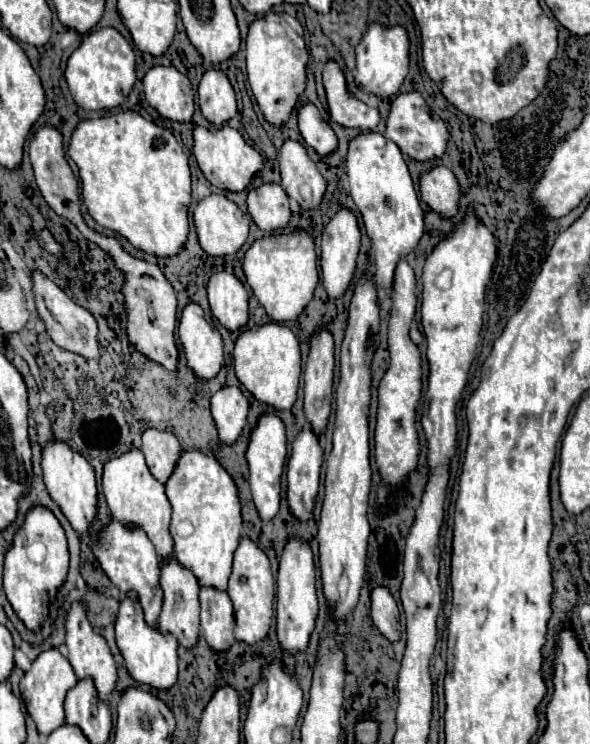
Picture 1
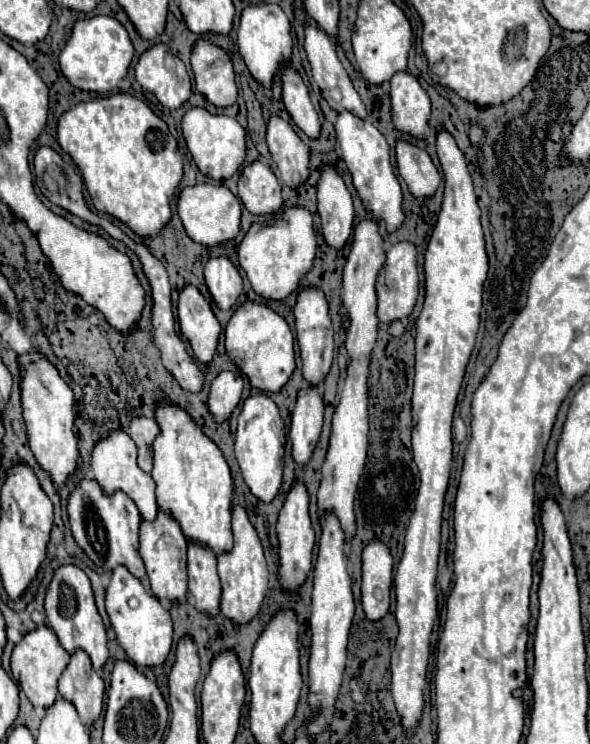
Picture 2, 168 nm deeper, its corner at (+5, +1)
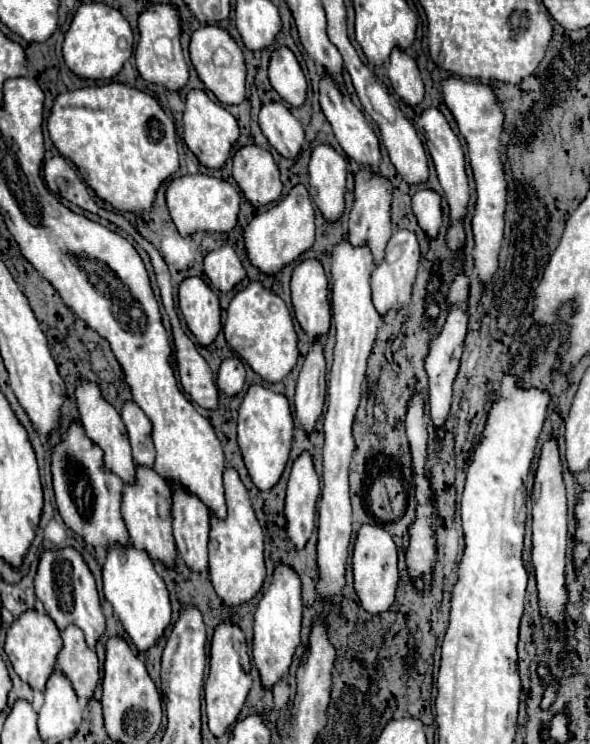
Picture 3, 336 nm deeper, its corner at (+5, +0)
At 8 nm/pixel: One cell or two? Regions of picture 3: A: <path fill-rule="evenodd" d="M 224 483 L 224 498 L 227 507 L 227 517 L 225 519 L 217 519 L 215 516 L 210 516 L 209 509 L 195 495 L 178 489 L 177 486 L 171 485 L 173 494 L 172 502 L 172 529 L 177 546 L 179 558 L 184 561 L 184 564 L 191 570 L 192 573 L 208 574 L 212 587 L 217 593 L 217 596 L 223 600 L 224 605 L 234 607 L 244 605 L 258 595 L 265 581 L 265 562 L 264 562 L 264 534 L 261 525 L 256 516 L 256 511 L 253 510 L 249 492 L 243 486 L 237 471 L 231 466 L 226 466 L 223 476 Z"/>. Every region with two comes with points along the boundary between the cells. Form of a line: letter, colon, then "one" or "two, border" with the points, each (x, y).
A: two, border (210, 516), (207, 542), (208, 573)

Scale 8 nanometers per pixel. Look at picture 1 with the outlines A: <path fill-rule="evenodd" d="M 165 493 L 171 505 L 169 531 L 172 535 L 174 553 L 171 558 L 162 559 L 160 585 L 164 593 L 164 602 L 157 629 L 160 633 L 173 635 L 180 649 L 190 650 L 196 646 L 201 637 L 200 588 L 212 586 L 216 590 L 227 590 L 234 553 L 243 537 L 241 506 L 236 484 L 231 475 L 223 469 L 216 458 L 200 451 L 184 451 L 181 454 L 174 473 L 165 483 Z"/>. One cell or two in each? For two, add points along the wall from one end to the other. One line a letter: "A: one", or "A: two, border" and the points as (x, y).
A: two, border (174, 555), (174, 558), (194, 575), (200, 587)

